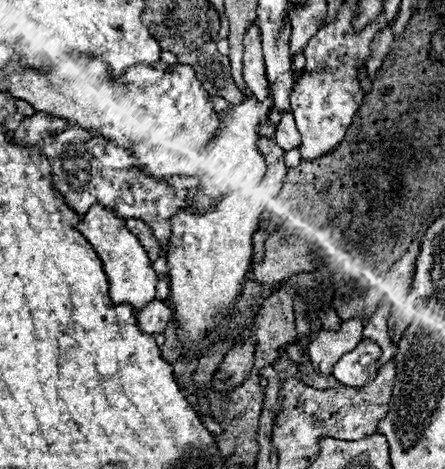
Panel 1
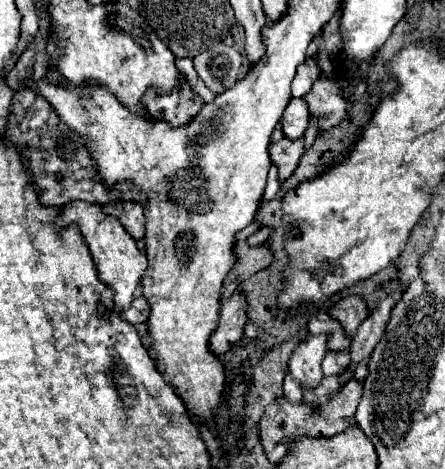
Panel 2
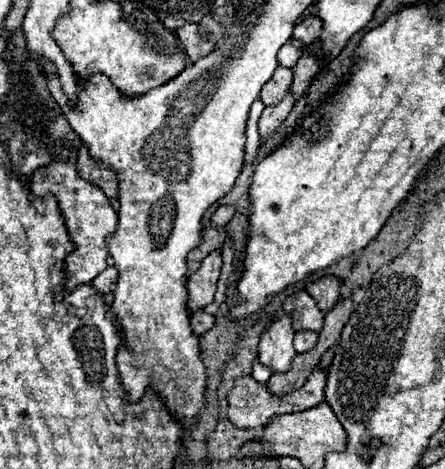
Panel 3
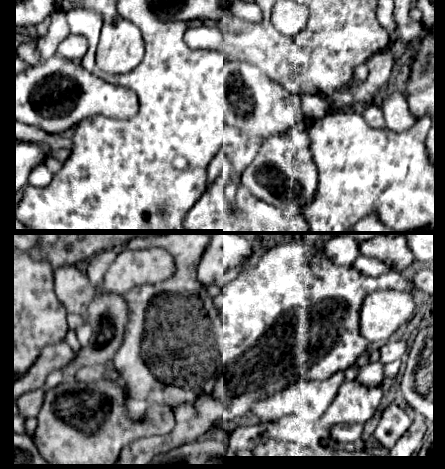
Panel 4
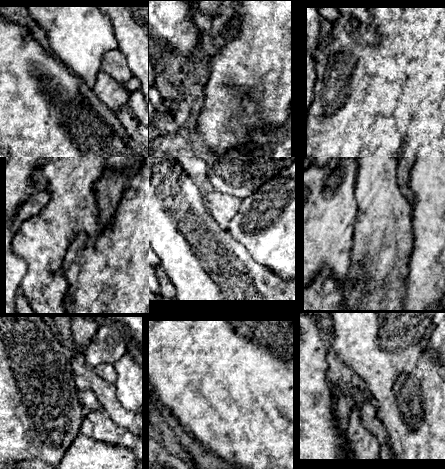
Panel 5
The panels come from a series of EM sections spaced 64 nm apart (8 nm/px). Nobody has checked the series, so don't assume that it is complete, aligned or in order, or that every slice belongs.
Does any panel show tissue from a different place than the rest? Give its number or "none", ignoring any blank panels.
4

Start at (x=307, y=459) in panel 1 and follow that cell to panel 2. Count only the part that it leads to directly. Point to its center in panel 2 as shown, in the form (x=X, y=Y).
(x=281, y=420)

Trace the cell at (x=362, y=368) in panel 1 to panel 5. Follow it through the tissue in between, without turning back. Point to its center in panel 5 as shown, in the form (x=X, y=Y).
(x=106, y=372)

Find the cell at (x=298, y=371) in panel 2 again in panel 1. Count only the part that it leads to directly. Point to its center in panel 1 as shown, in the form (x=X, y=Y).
(x=326, y=350)

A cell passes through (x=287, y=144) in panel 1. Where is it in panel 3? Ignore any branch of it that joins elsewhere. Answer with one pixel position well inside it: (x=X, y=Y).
(x=273, y=92)

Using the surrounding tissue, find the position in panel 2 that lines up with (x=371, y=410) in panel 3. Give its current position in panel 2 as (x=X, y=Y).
(x=405, y=431)

